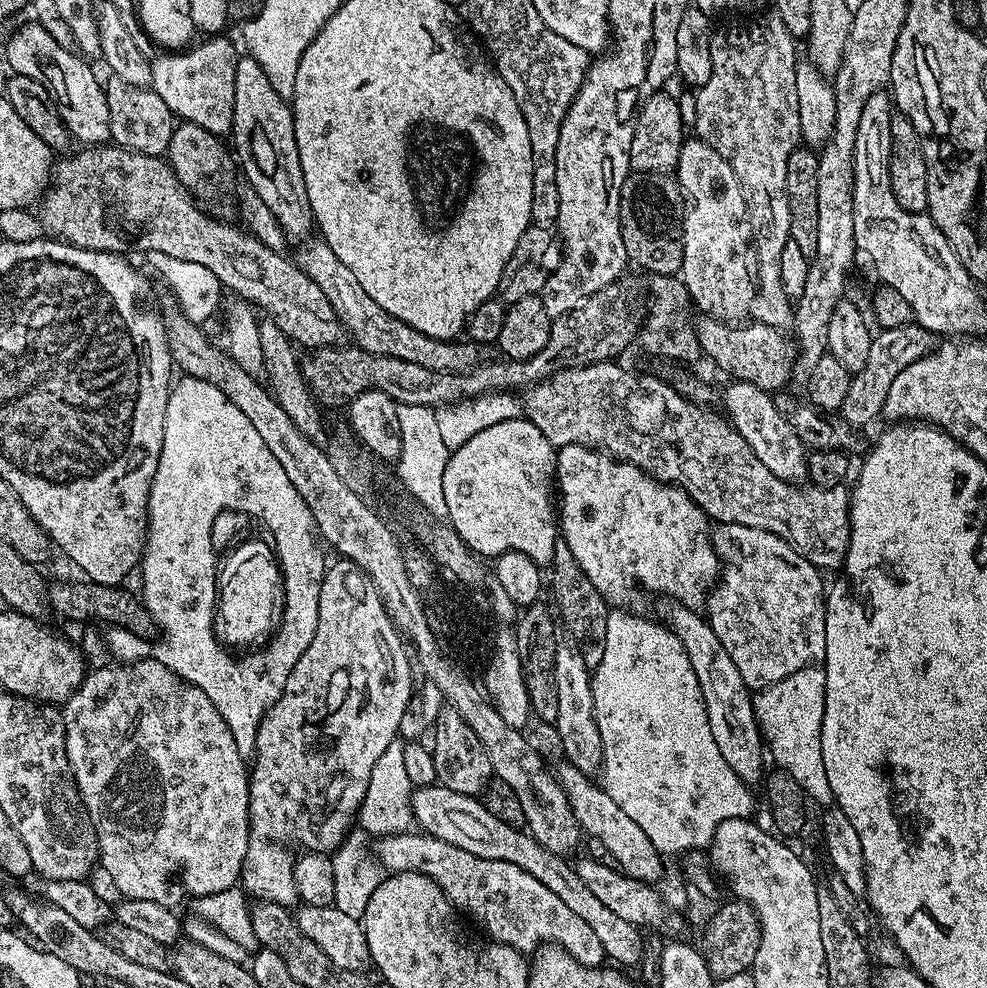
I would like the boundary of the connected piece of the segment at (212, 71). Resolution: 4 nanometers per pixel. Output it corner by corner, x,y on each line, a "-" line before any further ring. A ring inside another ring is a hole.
224,34
204,38
197,48
172,50
152,60
153,92
170,106
173,117
202,126
224,138
231,133
234,118
234,78
238,51
-
192,48
192,49
191,49
-
189,51
189,52
188,52
-
181,116
181,117
180,117

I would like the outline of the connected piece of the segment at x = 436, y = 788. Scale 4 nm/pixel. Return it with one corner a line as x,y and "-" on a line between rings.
439,783
425,784
413,791
412,810
415,823
423,833
438,838
450,846
458,846
458,850
466,850
466,854
510,862
538,878
538,882
542,882
550,890
554,890
554,894
558,894
558,898
562,898
562,902
566,902
566,906
570,906
570,910
574,910
578,918
584,919
590,930
594,930
594,934
601,939
602,950
609,961
617,960
612,961
617,965
636,964
643,958
644,940
640,937
642,932
637,925
626,922
621,916
609,910
587,888
586,882
578,878
575,867
565,857
546,850
546,846
542,846
527,831
506,826
502,818
494,818
494,814
486,810
483,799
458,794

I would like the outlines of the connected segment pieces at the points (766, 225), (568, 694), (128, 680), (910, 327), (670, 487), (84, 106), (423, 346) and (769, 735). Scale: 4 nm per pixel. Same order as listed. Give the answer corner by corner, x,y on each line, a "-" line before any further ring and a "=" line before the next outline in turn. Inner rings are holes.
764,14
713,31
710,42
712,73
710,82
695,93
694,131
699,139
730,162
744,191
746,220
754,245
754,268
758,273
751,319
787,330
794,324
794,304
782,286
780,255
782,246
786,246
790,238
786,166
790,154
801,143
798,90
794,90
797,41
774,14
760,15
=
557,645
555,652
555,682
558,689
558,718
554,730
566,754
567,763
577,766
587,776
595,777
604,761
604,743
597,726
592,674
580,649
574,645
=
145,658
135,664
116,666
96,666
85,675
78,686
78,690
62,705
64,713
64,737
66,738
66,754
84,803
90,822
96,831
96,841
100,847
98,864
105,867
111,877
115,879
121,897
130,899
146,899
161,903
162,906
172,908
184,899
198,896
218,894
227,888
237,887
240,871
246,858
248,849
248,782
250,768
245,756
238,750
238,742
234,742
234,734
230,734
230,726
222,718
194,685
181,680
174,675
158,658
=
915,322
877,331
872,337
866,366
862,366
862,370
853,375
850,390
846,390
846,402
842,402
839,411
843,422
859,430
858,428
870,423
875,416
879,417
883,413
886,393
890,391
894,378
898,378
898,374
902,374
902,370
906,370
910,362
918,362
918,358
927,356
937,347
937,344
936,333
926,330
921,324
=
571,444
559,449
556,453
556,479
558,485
558,532
566,542
568,549
574,558
578,558
578,564
586,573
586,578
594,582
594,590
602,594
602,598
607,600
609,605
624,606
632,596
632,588
641,584
648,592
657,592
660,596
673,596
673,601
696,606
707,595
709,589
719,581
722,565
718,554
712,548
710,539
710,521
702,509
699,508
689,496
684,493
683,488
677,488
674,484
662,484
650,474
646,474
638,466
628,464
624,460
617,460
615,456
609,456
603,450
589,448
586,444
=
37,22
24,24
9,38
8,64
15,75
34,78
34,82
38,82
54,97
58,114
68,127
68,135
73,141
81,140
81,145
84,146
100,146
111,137
110,106
106,102
105,85
101,81
100,84
96,81
96,76
92,73
93,65
87,59
77,55
75,51
58,46
58,43
54,42
54,38
40,24
=
312,238
307,241
305,250
298,256
298,263
304,273
314,282
318,282
322,294
330,298
330,306
340,313
344,321
345,329
354,339
355,347
366,350
370,354
389,356
390,358
402,358
405,362
415,362
417,366
426,366
426,370
438,370
439,372
469,372
477,367
477,345
471,342
457,342
456,340
435,340
422,330
414,330
414,326
408,326
398,318
391,316
362,290
358,278
354,278
351,270
346,270
343,262
338,262
338,254
330,250
330,246
323,239
=
813,666
803,668
786,678
782,682
774,682
768,688
761,688
753,695
752,705
756,711
756,721
760,727
760,735
766,745
767,755
777,769
786,771
802,786
805,797
809,801
817,800
820,806
833,803
830,782
826,779
826,766
822,763
822,714
824,713
824,687
826,674
823,667

